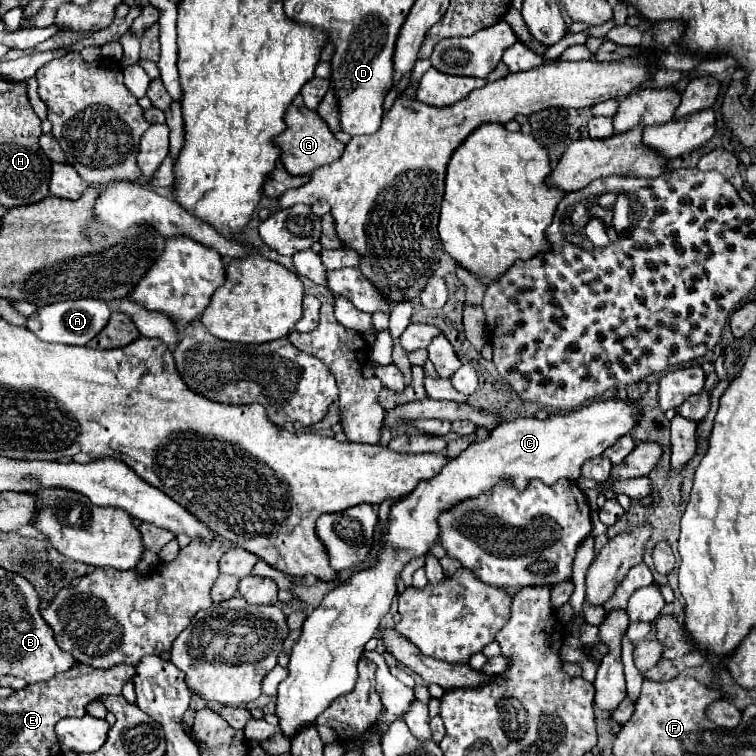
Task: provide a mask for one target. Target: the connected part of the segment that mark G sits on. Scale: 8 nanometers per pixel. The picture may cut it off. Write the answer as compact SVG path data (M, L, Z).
M290 105L286 109L284 115L286 121L286 131L280 133L274 143L280 147L280 161L286 167L288 173L292 175L306 175L322 165L328 165L332 161L336 161L342 151L344 151L344 143L340 143L334 133L328 129L328 125L322 121L322 117L316 111L310 111L306 107L294 107Z

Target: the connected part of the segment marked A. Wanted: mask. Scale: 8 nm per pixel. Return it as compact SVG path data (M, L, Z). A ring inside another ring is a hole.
M94 299L60 301L60 303L46 305L38 309L34 315L30 315L28 329L42 341L64 343L64 345L86 345L104 329L104 325L108 323L108 317L110 317L110 309L104 301L94 301Z

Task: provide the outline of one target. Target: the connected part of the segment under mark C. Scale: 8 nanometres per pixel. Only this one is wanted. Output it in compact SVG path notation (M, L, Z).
M606 399L570 413L554 413L544 421L532 417L500 423L488 439L472 443L434 479L420 483L414 493L392 503L380 559L370 569L356 573L350 583L330 591L320 607L316 607L304 621L302 635L294 643L290 655L288 677L278 685L276 695L276 717L280 719L282 735L292 739L298 731L314 725L316 717L324 713L336 697L354 689L358 659L364 653L366 641L376 635L382 617L396 597L396 579L408 561L426 555L438 541L436 519L442 509L456 505L466 497L478 497L480 493L490 491L500 479L514 481L518 489L524 489L530 479L540 479L546 485L554 485L560 477L576 481L584 461L602 455L604 449L638 425L638 411L640 409L634 403Z

